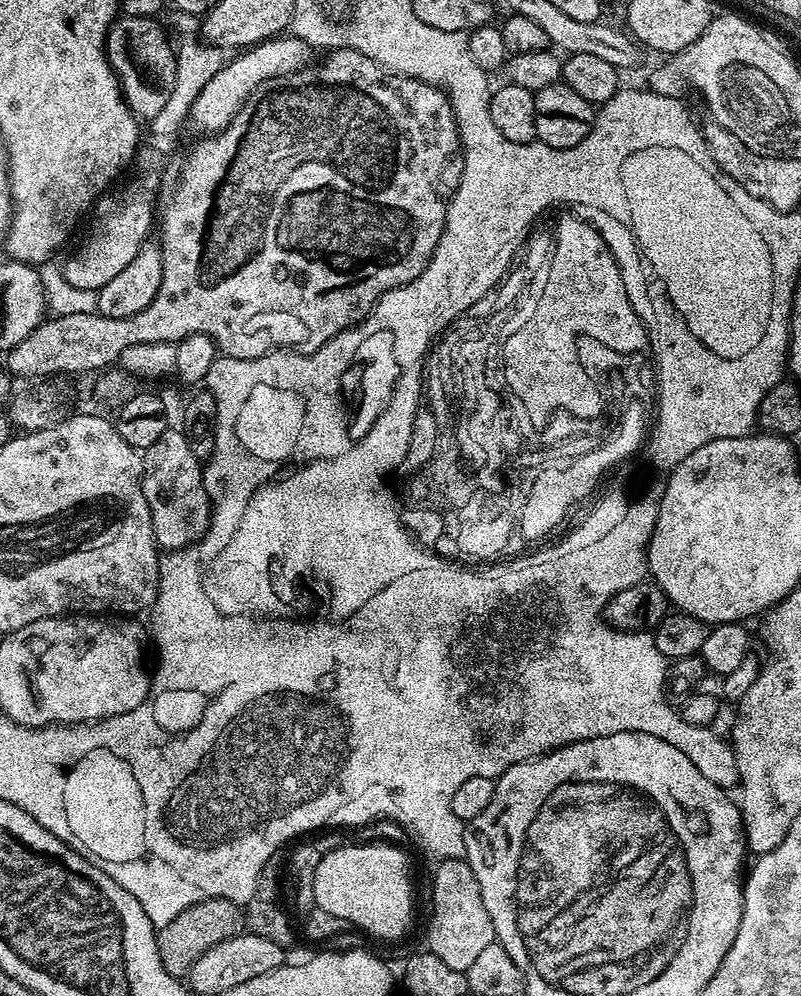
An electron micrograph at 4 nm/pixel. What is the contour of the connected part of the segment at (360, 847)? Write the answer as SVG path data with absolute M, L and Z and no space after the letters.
M345 843L343 848L326 853L314 871L313 884L316 907L326 910L326 914L335 914L346 918L353 929L361 928L372 936L381 936L384 940L396 940L412 924L412 876L408 873L408 860L396 848L388 844L352 844Z

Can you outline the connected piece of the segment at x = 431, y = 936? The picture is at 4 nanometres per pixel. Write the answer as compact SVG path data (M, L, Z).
M441 860L435 865L436 873L432 876L432 917L428 920L427 951L434 953L450 970L467 973L469 966L486 950L486 946L497 943L494 922L490 922L490 914L486 914L486 902L482 902L482 890L478 890L478 878L474 878L474 870L467 860Z

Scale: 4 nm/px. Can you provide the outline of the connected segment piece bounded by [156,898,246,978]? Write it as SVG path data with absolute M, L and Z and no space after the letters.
M210 898L182 910L174 922L166 922L166 926L158 929L156 941L158 954L162 964L171 976L187 977L188 971L210 950L210 946L218 946L218 942L226 942L226 938L245 935L244 908L230 902L226 898Z

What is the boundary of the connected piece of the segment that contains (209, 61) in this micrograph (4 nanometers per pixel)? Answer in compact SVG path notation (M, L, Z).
M180 14L175 18L177 20L176 36L174 32L176 50L174 90L171 92L162 114L158 114L150 121L150 128L156 136L172 136L183 126L184 120L186 124L192 110L192 103L198 98L202 86L206 86L206 82L210 82L210 78L214 78L214 74L218 74L218 70L222 70L230 59L229 53L225 49L213 46L202 39L202 24L197 17Z

